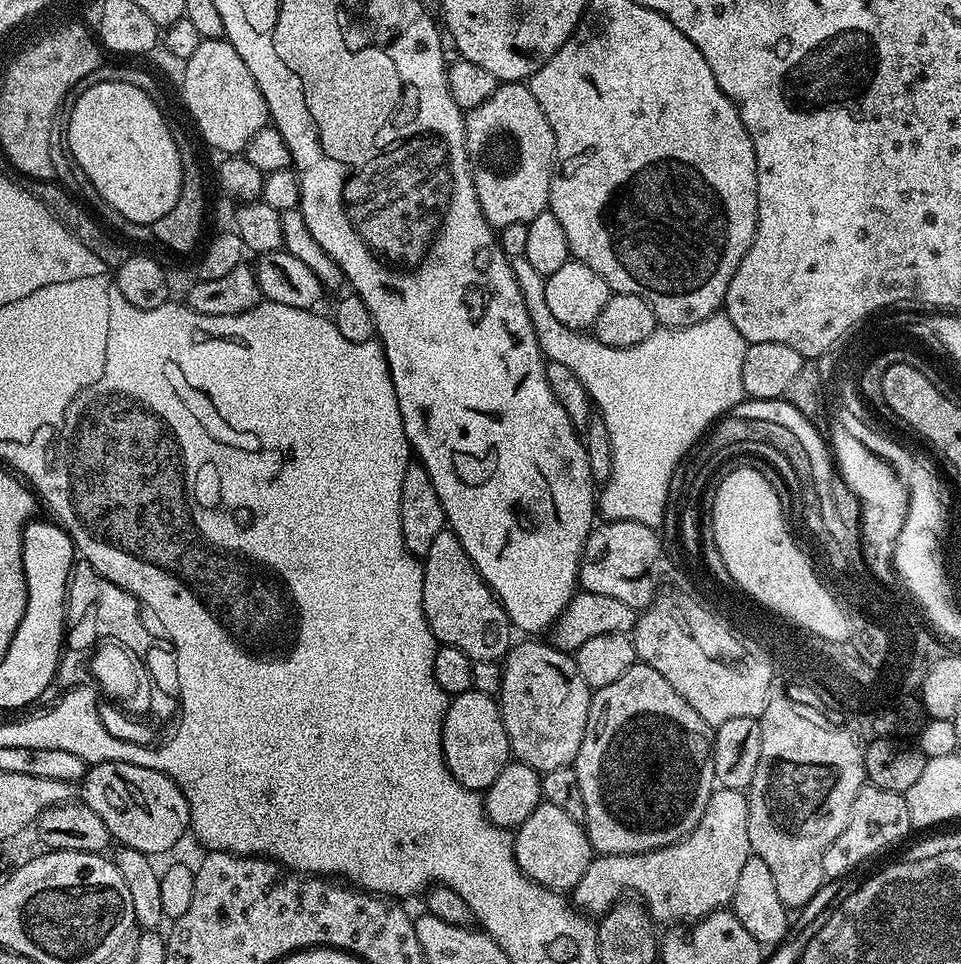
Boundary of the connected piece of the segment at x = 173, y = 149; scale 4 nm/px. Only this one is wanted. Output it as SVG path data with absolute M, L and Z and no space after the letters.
M100 82L91 86L72 104L68 122L68 146L76 166L118 215L134 225L150 226L162 214L174 210L184 185L181 145L172 137L172 128L156 103L137 86L126 82Z

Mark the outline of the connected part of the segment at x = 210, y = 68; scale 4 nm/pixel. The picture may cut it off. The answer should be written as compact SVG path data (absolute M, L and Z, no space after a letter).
M223 38L201 40L198 50L194 50L194 54L190 54L190 58L183 61L182 68L184 68L184 104L188 107L201 138L210 147L217 148L220 154L243 153L250 138L254 138L258 130L269 127L270 117L266 102L262 98L262 90L258 90L250 70L246 70L246 62L238 58L238 50L234 50L234 46L230 46L227 40Z

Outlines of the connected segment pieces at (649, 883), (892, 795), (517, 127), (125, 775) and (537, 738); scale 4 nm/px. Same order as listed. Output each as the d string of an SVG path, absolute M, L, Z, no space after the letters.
M717 787L712 793L710 802L706 802L706 810L702 814L702 818L698 822L698 826L694 826L694 830L690 830L688 836L683 836L681 840L675 844L667 844L661 848L655 848L649 852L639 852L638 854L610 854L602 856L599 854L593 855L590 866L586 866L586 874L582 874L582 878L576 883L575 888L571 889L570 900L579 911L587 914L592 918L600 918L606 912L611 912L617 904L625 899L624 892L633 892L633 897L638 898L639 903L643 904L648 910L648 915L652 917L657 925L668 924L664 926L680 926L683 920L687 922L699 922L712 912L718 912L727 909L734 898L734 886L738 886L738 877L742 871L742 866L746 866L746 858L752 855L752 847L750 846L750 830L748 829L748 798L747 795L739 788L722 788Z
M865 786L858 790L858 798L854 798L854 806L850 806L850 818L846 822L846 830L838 834L838 838L830 846L826 846L826 854L822 854L822 870L829 881L852 872L863 860L876 856L896 844L907 832L913 831L910 810L906 806L903 795L899 792L882 790Z
M504 82L494 90L486 102L467 109L464 118L468 155L472 162L472 177L482 206L482 214L493 229L499 230L511 224L527 224L548 208L548 191L552 185L552 173L556 162L554 130L538 106L538 98L524 82Z
M130 762L91 765L78 792L84 795L82 803L106 822L109 837L117 845L144 852L150 858L170 851L184 832L186 836L192 823L186 794L166 774L146 766L134 766Z
M524 638L521 644L519 641L509 648L500 669L498 703L509 753L519 763L543 774L569 767L575 761L582 734L586 734L593 689L578 674L578 666L569 653L536 640L539 639Z

